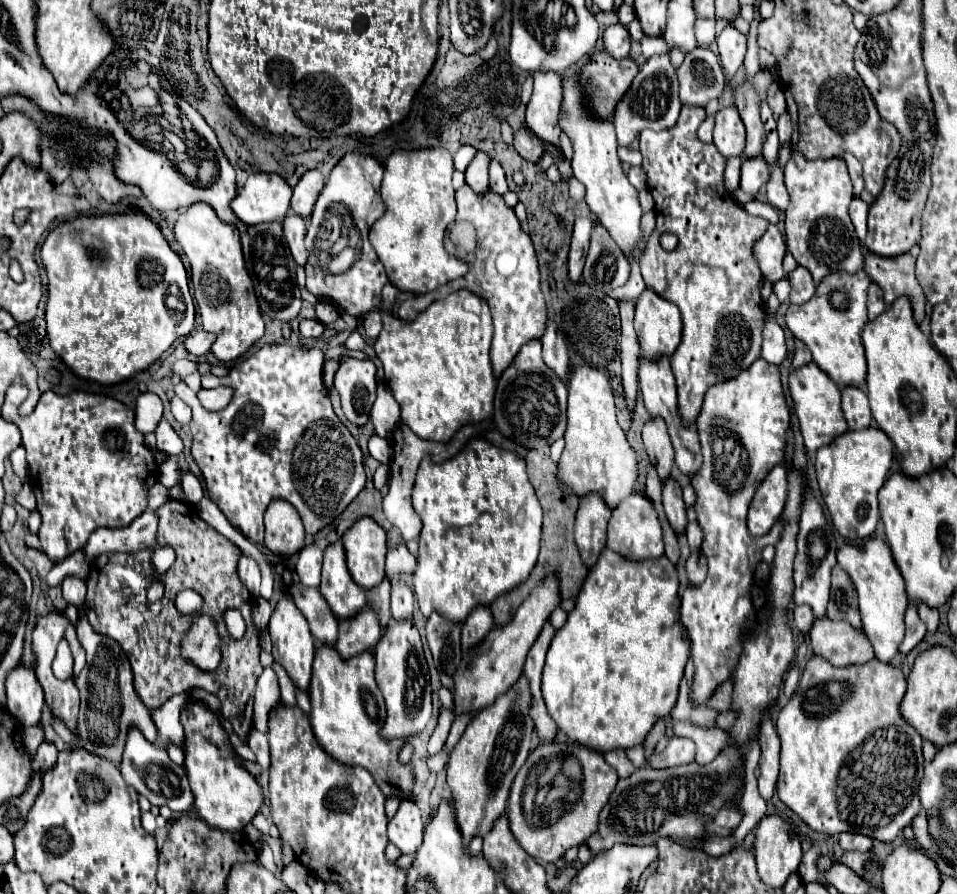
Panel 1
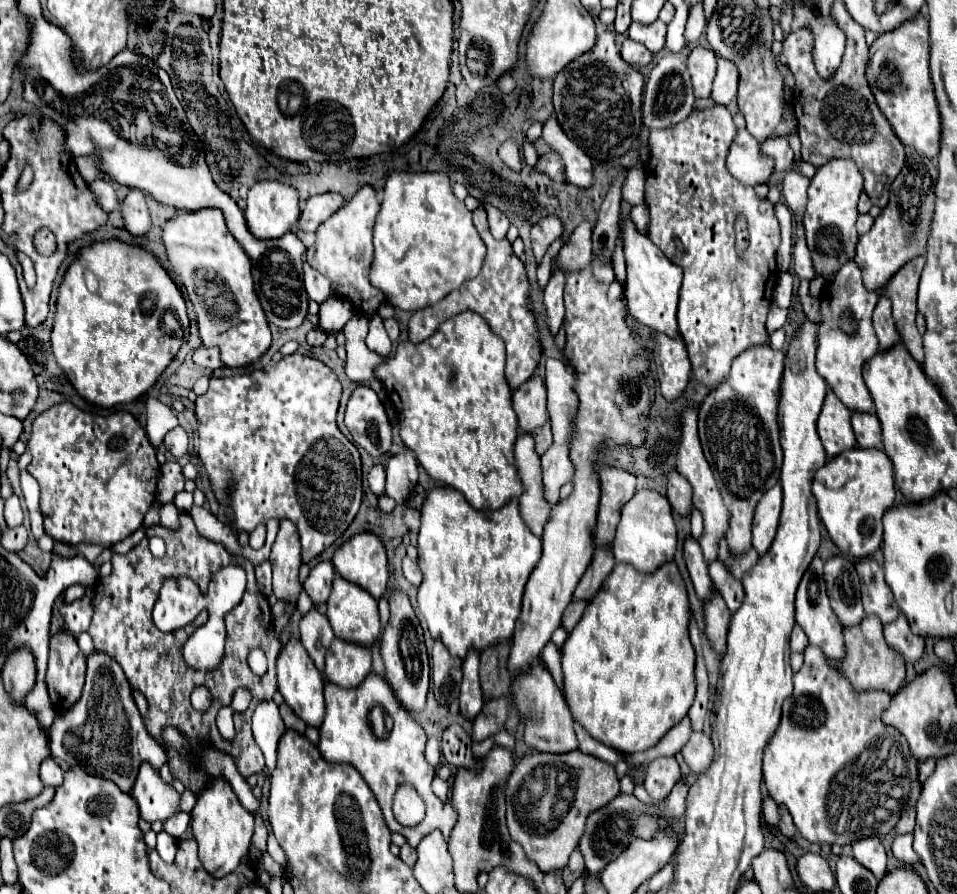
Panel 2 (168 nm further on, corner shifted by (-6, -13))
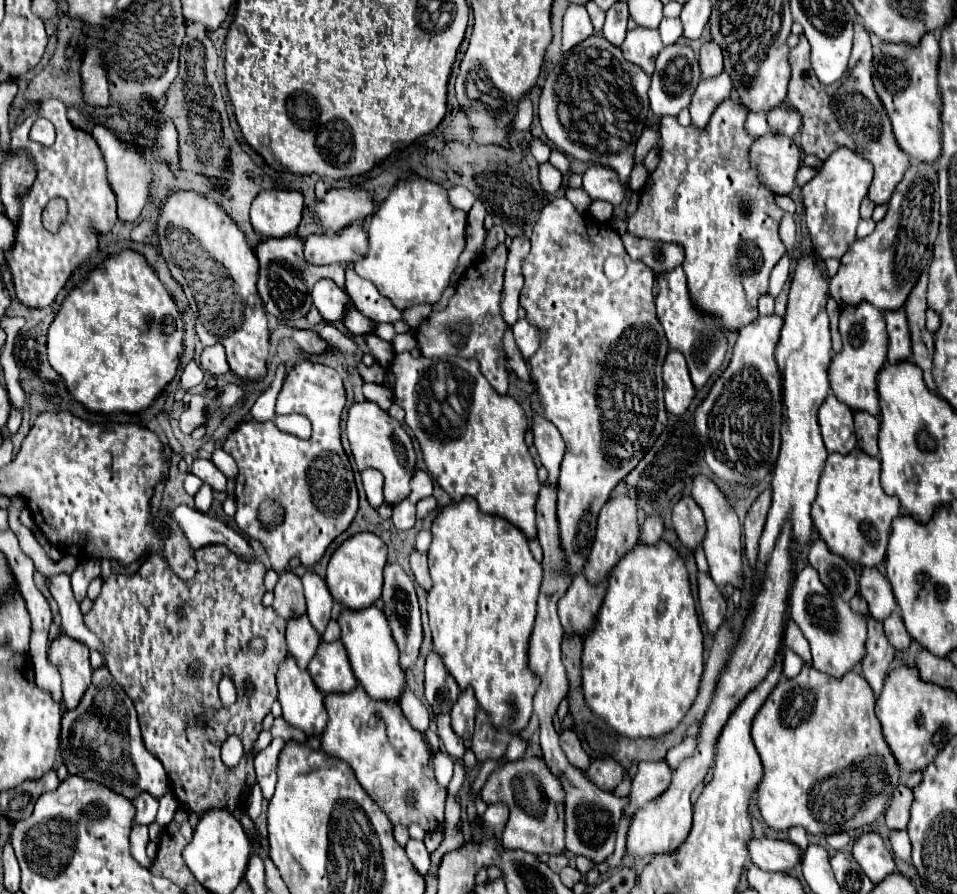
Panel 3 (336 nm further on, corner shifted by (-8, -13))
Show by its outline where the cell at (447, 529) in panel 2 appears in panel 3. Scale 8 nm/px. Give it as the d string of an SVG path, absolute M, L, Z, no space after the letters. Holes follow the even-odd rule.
M464 496L458 502L450 502L434 518L432 544L428 550L428 564L432 576L432 588L428 592L428 618L434 640L434 650L444 658L446 668L456 678L460 690L472 686L478 704L492 716L496 728L506 726L512 730L514 738L502 758L502 762L512 762L522 758L526 744L518 738L520 730L528 724L532 716L532 696L538 688L538 678L532 676L528 668L528 640L532 624L536 618L536 600L542 580L542 566L534 560L528 538L516 526L512 526L502 516L480 514L474 498Z

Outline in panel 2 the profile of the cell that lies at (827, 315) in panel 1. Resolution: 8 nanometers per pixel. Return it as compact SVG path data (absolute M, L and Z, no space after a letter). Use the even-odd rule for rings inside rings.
M848 262L836 278L826 286L822 296L822 324L818 324L818 356L816 368L822 378L828 382L832 392L852 410L852 412L870 412L874 408L872 396L862 380L862 366L878 352L876 332L872 328L872 312L876 308L878 294L868 292L862 284L862 276L856 264Z

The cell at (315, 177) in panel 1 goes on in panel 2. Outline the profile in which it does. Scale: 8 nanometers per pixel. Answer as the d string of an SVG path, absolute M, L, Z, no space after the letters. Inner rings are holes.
M326 192L326 194L318 194L312 196L304 202L302 206L302 214L300 214L300 228L304 232L316 232L318 226L330 218L338 208L342 208L346 202L346 198L342 194L336 192Z

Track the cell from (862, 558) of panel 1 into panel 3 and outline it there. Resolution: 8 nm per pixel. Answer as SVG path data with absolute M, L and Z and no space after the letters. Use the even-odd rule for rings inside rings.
M864 568L860 576L860 594L868 602L872 616L876 620L886 620L892 610L896 610L896 600L892 596L892 586L886 576L876 568Z

